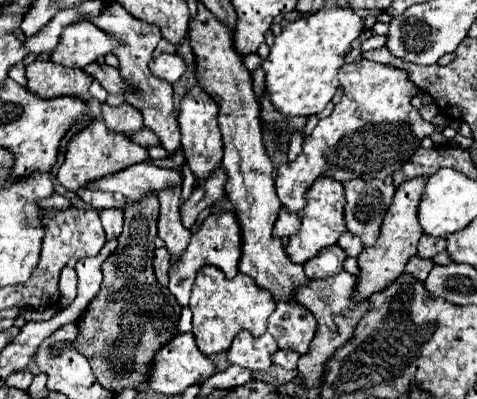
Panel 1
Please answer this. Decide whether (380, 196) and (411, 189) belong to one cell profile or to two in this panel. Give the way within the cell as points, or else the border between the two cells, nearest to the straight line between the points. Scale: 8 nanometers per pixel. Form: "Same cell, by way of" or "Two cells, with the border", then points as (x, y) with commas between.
Two cells, with the border (364, 247), (372, 247), (378, 242), (380, 228), (384, 223), (387, 209), (390, 209), (395, 194), (395, 187)

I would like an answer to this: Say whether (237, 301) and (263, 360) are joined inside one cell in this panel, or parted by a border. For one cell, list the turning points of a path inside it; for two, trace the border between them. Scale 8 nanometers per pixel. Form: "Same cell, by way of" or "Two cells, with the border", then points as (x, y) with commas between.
Two cells, with the border (227, 351), (230, 349), (230, 346), (232, 345), (234, 338), (242, 330), (249, 330), (251, 332), (251, 335), (255, 337), (260, 337), (267, 331)

